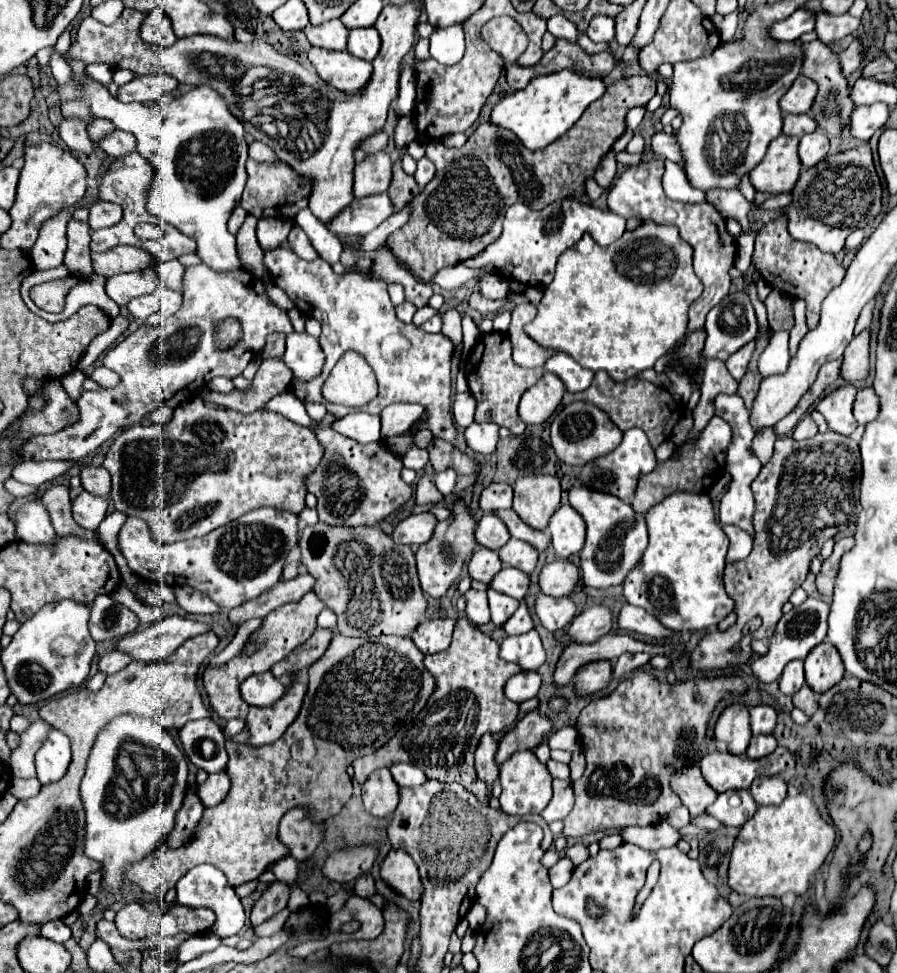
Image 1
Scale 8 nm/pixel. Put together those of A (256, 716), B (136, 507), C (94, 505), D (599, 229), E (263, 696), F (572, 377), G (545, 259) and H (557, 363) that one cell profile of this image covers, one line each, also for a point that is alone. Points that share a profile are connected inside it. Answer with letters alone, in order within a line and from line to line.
A
B
C
D G
E
F H

